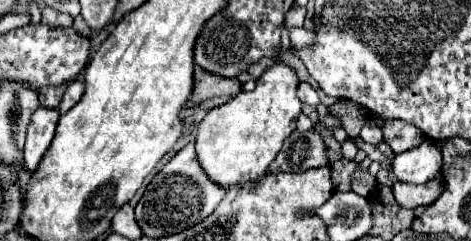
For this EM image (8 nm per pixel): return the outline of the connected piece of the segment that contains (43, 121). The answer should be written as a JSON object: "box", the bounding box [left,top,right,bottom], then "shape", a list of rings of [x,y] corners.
{"box":[23,106,59,170],"shape":[[[39,106],[33,112],[31,124],[27,128],[27,140],[25,140],[25,152],[23,152],[25,166],[29,170],[35,170],[39,160],[47,152],[47,148],[49,148],[53,136],[55,136],[57,120],[59,120],[59,112],[57,110]]]}

